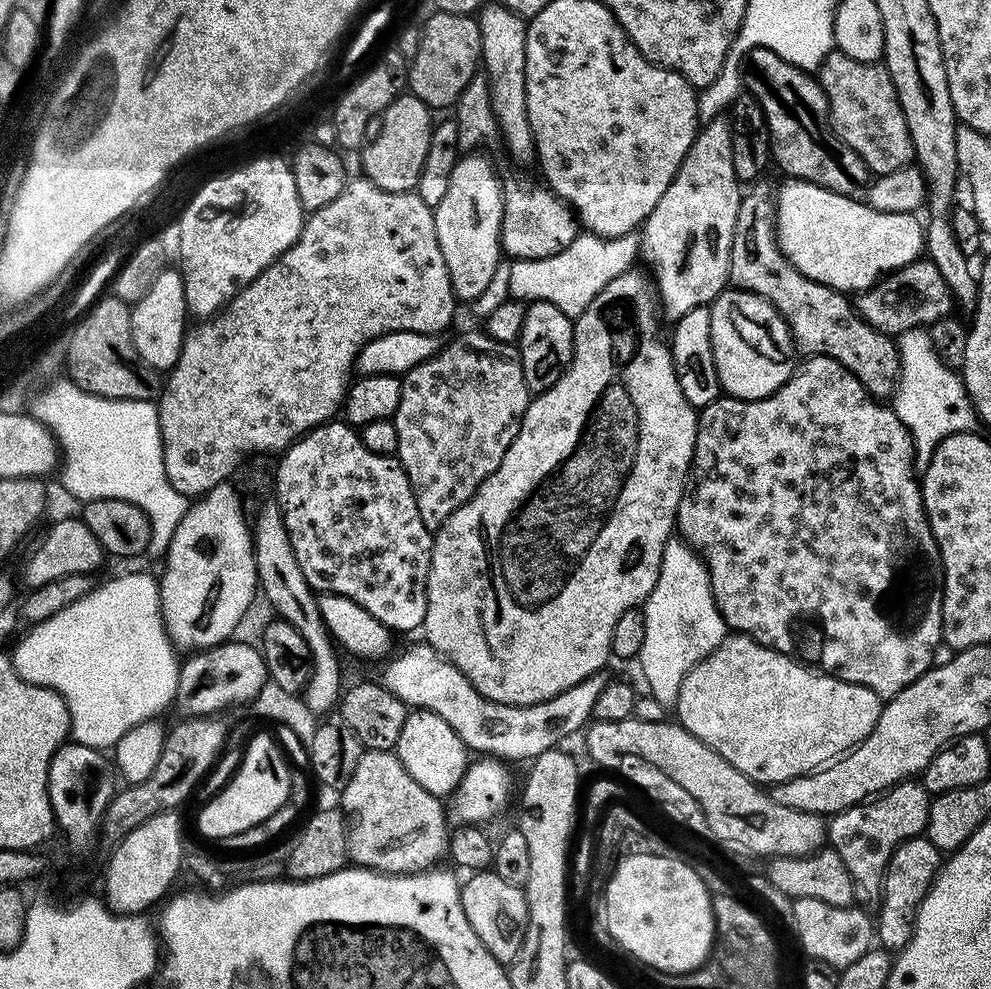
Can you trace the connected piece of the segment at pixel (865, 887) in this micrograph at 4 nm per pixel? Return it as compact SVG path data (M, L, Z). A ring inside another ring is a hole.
M913 778L903 780L901 784L895 784L893 788L880 793L879 796L869 799L863 804L855 804L852 808L837 812L827 821L827 843L836 851L838 858L842 858L846 870L850 870L852 875L855 907L869 914L874 914L879 910L886 866L890 862L894 850L903 840L919 836L927 829L931 805L932 796L924 789L923 783L919 779Z

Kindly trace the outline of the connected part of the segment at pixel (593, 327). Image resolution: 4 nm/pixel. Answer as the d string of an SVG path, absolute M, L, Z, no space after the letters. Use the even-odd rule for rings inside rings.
M627 270L614 278L576 317L572 325L572 364L550 390L529 399L518 438L510 442L510 450L506 450L506 458L502 458L498 470L483 480L474 495L442 522L432 538L423 639L439 656L445 656L458 666L478 694L499 704L526 706L546 702L562 694L562 690L570 690L570 686L578 686L578 682L597 675L600 667L612 656L610 638L614 634L614 625L626 610L641 607L654 590L664 547L674 536L676 511L684 496L688 469L692 467L698 412L686 402L686 394L682 394L682 386L678 386L671 347L660 341L661 321L653 281L643 271L636 271Z

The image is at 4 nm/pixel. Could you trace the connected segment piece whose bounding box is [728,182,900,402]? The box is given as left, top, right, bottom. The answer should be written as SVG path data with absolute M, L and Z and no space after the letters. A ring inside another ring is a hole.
M756 182L752 188L743 193L738 206L738 222L734 222L734 242L730 250L730 270L728 279L731 287L741 288L747 292L766 298L782 314L792 332L793 341L801 353L808 356L829 356L834 362L842 362L846 370L850 370L862 382L864 389L877 400L884 402L897 391L900 378L900 362L897 341L885 332L874 330L856 311L856 305L845 293L834 290L830 286L822 286L822 282L814 282L806 278L782 254L776 241L776 194L773 185Z

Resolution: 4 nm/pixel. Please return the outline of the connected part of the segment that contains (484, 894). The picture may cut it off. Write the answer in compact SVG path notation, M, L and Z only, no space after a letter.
M491 870L471 873L467 878L468 880L465 879L460 889L463 913L466 914L471 928L478 935L479 941L489 950L491 956L500 964L507 966L512 963L521 948L528 921L524 891L503 881Z

